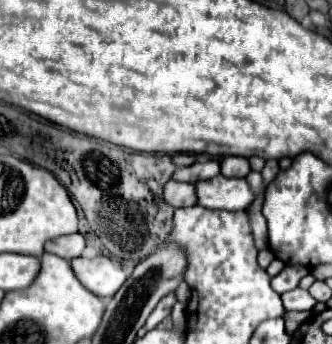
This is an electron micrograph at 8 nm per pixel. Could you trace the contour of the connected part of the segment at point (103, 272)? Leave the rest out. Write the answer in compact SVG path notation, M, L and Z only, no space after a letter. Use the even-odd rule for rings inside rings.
M96 256L92 260L74 258L72 270L76 278L100 298L114 296L126 280L126 274L122 272L120 264L108 256Z

